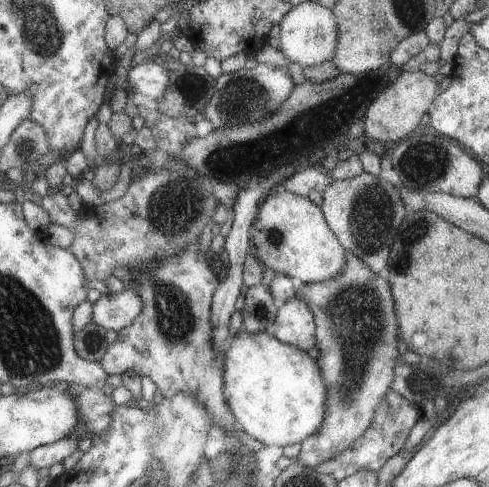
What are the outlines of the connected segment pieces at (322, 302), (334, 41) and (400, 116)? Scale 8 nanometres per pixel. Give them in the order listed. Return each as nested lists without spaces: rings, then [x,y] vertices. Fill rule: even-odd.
[[[347,252],[345,267],[343,268],[343,272],[341,272],[337,278],[333,278],[333,280],[327,279],[325,282],[315,282],[311,284],[303,283],[297,292],[297,298],[305,300],[305,302],[309,304],[309,308],[311,308],[311,312],[313,312],[316,317],[317,344],[315,347],[319,352],[316,361],[317,364],[319,364],[319,368],[321,368],[321,374],[323,374],[323,378],[325,378],[325,382],[327,382],[327,418],[325,418],[325,424],[323,424],[323,428],[321,428],[317,434],[313,434],[313,436],[304,440],[300,453],[297,456],[297,460],[304,466],[316,468],[319,464],[325,463],[327,460],[339,456],[341,452],[348,450],[349,446],[353,446],[353,442],[355,442],[359,436],[363,436],[365,432],[372,427],[372,420],[376,416],[377,407],[383,403],[385,396],[392,390],[392,384],[395,382],[395,371],[397,370],[397,366],[402,363],[401,358],[404,351],[404,345],[398,337],[400,321],[398,320],[394,298],[391,298],[389,282],[387,282],[385,278],[377,278],[375,272],[373,272],[361,258],[357,258],[353,252]]]
[[[315,1],[301,3],[286,13],[285,18],[279,23],[279,28],[278,50],[291,63],[296,62],[304,68],[333,60],[339,42],[339,26],[337,16],[331,8]]]
[[[419,69],[403,71],[397,76],[397,80],[387,86],[367,109],[362,118],[363,135],[384,144],[399,144],[409,135],[414,134],[415,128],[421,125],[423,116],[431,111],[433,102],[440,95],[437,94],[438,88],[439,82],[435,80],[435,77],[428,76]]]

